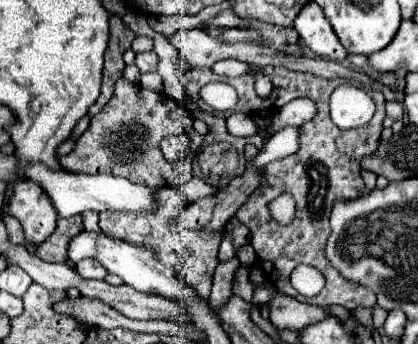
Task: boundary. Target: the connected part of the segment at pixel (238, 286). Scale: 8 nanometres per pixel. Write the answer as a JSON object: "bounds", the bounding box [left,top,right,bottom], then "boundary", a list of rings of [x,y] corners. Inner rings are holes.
{"bounds":[233,266,253,302],"boundary":[[[241,266],[239,272],[237,272],[237,282],[235,282],[235,286],[233,286],[233,292],[235,292],[237,296],[241,296],[243,300],[251,302],[251,298],[253,298],[253,288],[251,288],[251,284],[249,284],[249,280],[247,280],[247,274],[249,274],[249,270],[247,270],[245,266]]]}

